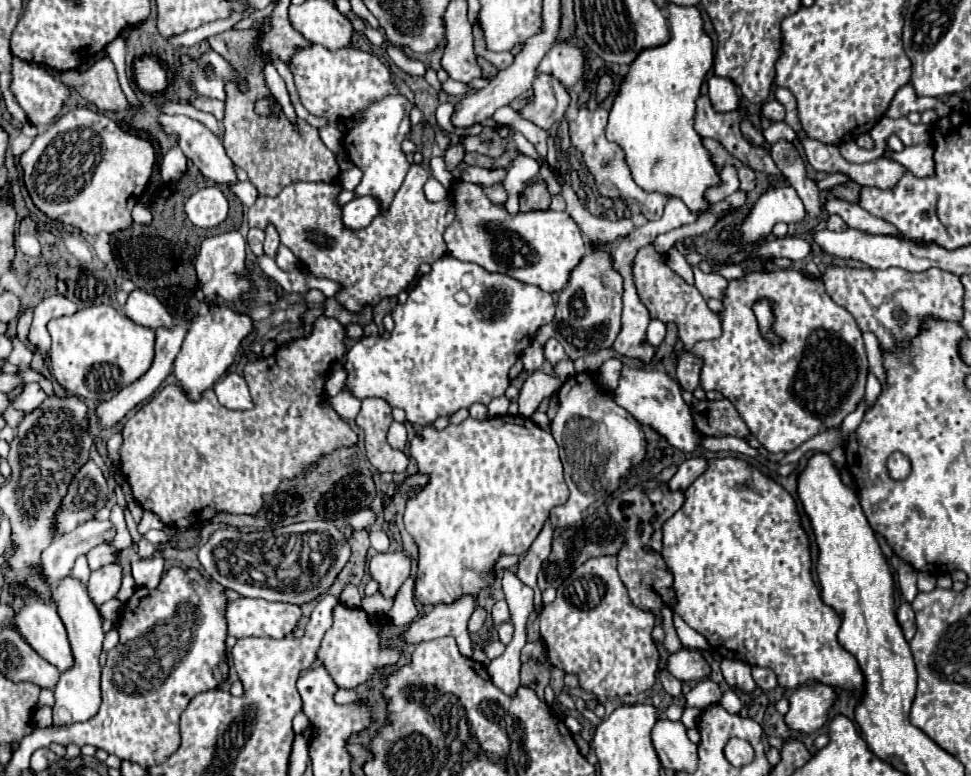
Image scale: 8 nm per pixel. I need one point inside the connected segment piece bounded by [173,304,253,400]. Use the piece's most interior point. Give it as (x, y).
(213, 339)

